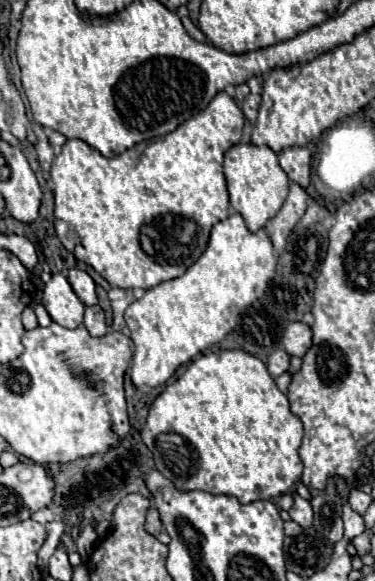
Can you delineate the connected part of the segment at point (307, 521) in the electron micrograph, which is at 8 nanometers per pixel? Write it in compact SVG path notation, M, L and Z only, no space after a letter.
M293 494L293 500L295 500L295 504L293 504L293 508L289 510L291 520L297 522L297 524L303 526L303 528L309 528L309 526L313 524L313 510L311 510L309 500L303 500L303 498L297 496L297 494Z

